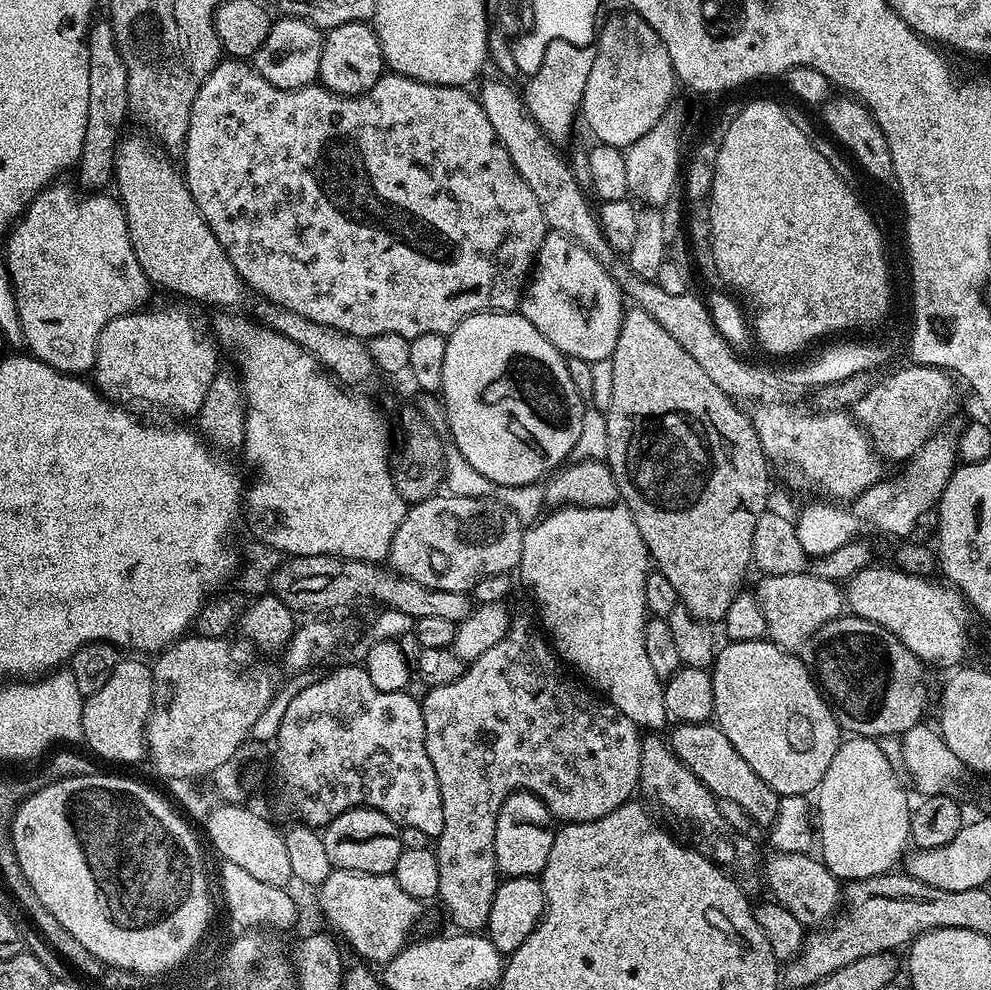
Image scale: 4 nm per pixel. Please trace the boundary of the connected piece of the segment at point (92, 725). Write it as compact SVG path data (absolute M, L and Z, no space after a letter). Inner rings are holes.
M122 658L118 666L114 666L114 674L102 685L98 694L87 697L82 710L82 730L84 731L83 743L88 744L87 751L101 761L113 760L116 764L136 764L146 756L146 733L148 730L148 716L156 699L157 685L152 683L152 668L144 665L140 658L128 660Z

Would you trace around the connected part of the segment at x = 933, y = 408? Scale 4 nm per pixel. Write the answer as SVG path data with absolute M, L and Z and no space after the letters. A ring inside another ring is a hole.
M912 364L908 368L900 368L893 376L888 376L878 384L873 383L868 389L866 398L858 402L854 409L854 415L861 428L867 431L877 451L888 461L911 461L912 455L917 452L928 440L929 436L937 435L940 428L952 416L956 408L956 384L949 373L942 368L928 368L924 364Z

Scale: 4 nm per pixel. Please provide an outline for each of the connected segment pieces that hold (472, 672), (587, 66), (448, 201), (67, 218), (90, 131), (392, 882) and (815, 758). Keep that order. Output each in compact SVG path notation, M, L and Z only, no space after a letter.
M513 615L509 619L506 634L502 638L502 642L498 642L498 646L486 650L486 654L482 654L482 658L471 661L465 667L464 673L454 682L449 682L446 686L427 689L423 693L425 696L422 696L420 700L426 754L430 754L430 766L434 766L434 774L438 778L438 786L442 794L442 834L435 837L434 840L434 851L438 858L438 904L444 907L445 914L452 919L452 924L456 927L453 929L464 934L476 934L487 929L488 926L490 906L494 902L498 883L498 869L494 854L494 830L496 829L498 810L502 806L502 802L506 802L510 793L521 790L533 792L552 811L552 815L557 821L581 824L602 818L606 814L618 810L618 806L629 803L635 797L632 795L637 795L640 786L641 729L637 728L636 723L630 718L626 718L626 714L622 714L595 691L589 690L583 683L575 684L564 673L565 665L556 655L551 643L546 639L545 633L537 627L534 620L533 624L528 616Z
M552 41L546 48L542 66L527 81L528 85L522 88L524 105L528 108L529 116L535 118L538 127L553 141L560 142L563 136L571 134L572 123L578 120L578 113L584 102L586 78L590 78L595 57L595 47L583 48L569 42Z
M224 58L206 82L202 82L198 98L194 98L190 126L182 145L182 175L198 210L202 210L202 218L206 218L210 230L214 230L214 238L222 242L222 250L234 262L234 270L263 299L294 310L294 314L302 314L310 322L322 322L322 326L334 326L334 330L361 338L398 334L410 341L422 334L451 334L468 316L519 309L536 256L550 231L542 218L538 198L534 198L510 154L497 140L494 126L490 126L490 118L486 118L479 99L468 91L467 87L438 86L395 74L381 76L374 87L360 96L340 96L323 86L282 90L270 86L251 63L240 58Z
M53 182L47 188L42 189L32 199L32 203L24 209L24 215L13 223L6 236L8 245L4 248L2 260L3 263L8 265L8 277L12 280L12 292L16 295L16 309L18 310L18 318L22 322L22 334L24 335L24 343L27 351L35 356L37 360L46 362L51 368L56 368L59 372L84 374L87 368L89 371L90 354L95 353L96 343L102 334L102 330L114 318L124 316L127 312L143 309L149 303L148 291L150 291L150 285L146 274L142 270L142 266L138 266L138 258L134 258L134 250L130 246L128 223L124 217L124 210L120 207L119 199L113 198L111 195L109 195L110 197L100 196L104 194L79 196L70 185L60 183Z
M97 19L88 30L88 57L90 58L90 106L86 120L86 138L82 142L82 154L78 161L81 180L89 184L89 189L100 190L103 184L111 185L116 170L116 146L122 139L120 127L124 119L129 119L130 109L128 106L128 75L126 74L126 62L118 48L116 34L112 29L111 19Z
M338 868L329 874L324 884L319 885L318 892L320 892L320 908L329 922L344 935L345 942L360 955L357 957L372 966L389 964L404 945L409 943L413 935L412 927L415 926L422 908L421 901L410 898L410 894L403 892L402 886L398 886L398 882L390 874L387 876L362 874L354 870Z
M765 638L762 640L751 640L750 642L738 642L733 640L725 643L716 653L716 662L712 665L710 671L712 673L712 685L714 686L714 710L712 715L716 727L722 730L722 734L726 734L726 738L730 738L730 742L734 746L734 750L738 750L738 754L742 754L742 758L746 758L746 762L750 762L750 770L754 770L754 774L758 774L758 778L762 778L762 782L766 782L766 786L770 786L779 796L808 796L815 793L823 780L823 775L830 767L831 759L834 758L835 752L838 750L842 741L842 729L836 722L836 715L833 714L828 706L827 699L818 687L813 673L810 671L809 665L804 664L801 658L795 652L788 652L784 648L772 643L771 640Z

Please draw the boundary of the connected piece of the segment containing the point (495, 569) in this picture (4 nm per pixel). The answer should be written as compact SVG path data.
M437 494L415 501L392 539L391 567L422 586L467 593L486 578L511 573L520 562L526 525L512 507L494 499Z

